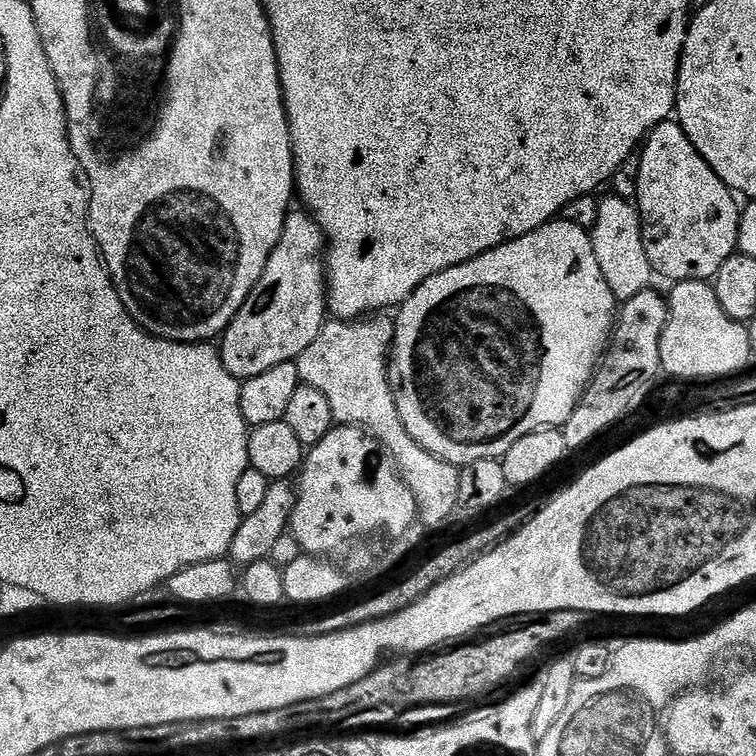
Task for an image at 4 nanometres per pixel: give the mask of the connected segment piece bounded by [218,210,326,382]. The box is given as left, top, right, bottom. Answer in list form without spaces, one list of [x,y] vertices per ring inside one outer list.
[[[289,211],[284,220],[280,241],[270,254],[260,280],[250,290],[246,302],[219,337],[220,362],[237,381],[243,382],[266,370],[274,370],[274,366],[295,362],[306,350],[306,346],[310,346],[310,342],[318,338],[326,322],[326,237],[320,225],[307,211],[299,211]]]

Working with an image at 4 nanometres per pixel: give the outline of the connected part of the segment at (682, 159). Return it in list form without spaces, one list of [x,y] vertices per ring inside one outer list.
[[[665,122],[657,124],[651,132],[648,133],[642,147],[638,152],[638,178],[636,179],[636,210],[640,214],[640,225],[642,226],[642,246],[646,250],[646,258],[650,258],[650,266],[653,273],[657,277],[665,276],[668,282],[679,282],[681,280],[702,280],[711,281],[718,274],[718,270],[722,266],[722,262],[726,262],[726,258],[730,258],[737,251],[736,239],[738,238],[738,230],[740,229],[741,205],[736,205],[737,197],[731,188],[728,188],[722,178],[718,178],[718,174],[714,174],[714,170],[704,159],[702,154],[698,154],[698,150],[690,142],[690,138],[686,138],[686,134],[681,130],[679,123]]]

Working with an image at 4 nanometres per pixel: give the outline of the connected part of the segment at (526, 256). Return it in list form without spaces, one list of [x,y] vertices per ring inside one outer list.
[[[554,219],[538,226],[538,230],[522,234],[522,238],[514,238],[470,262],[462,262],[450,270],[442,270],[442,274],[426,278],[426,282],[417,286],[412,295],[399,305],[396,320],[394,316],[394,331],[390,336],[390,380],[394,385],[396,409],[406,434],[410,434],[410,438],[430,454],[457,466],[479,460],[500,460],[510,446],[518,442],[518,438],[531,432],[559,429],[568,421],[570,414],[574,414],[576,404],[610,343],[618,315],[618,301],[610,286],[606,286],[606,278],[602,278],[598,258],[594,258],[589,229],[579,228],[564,219]]]

